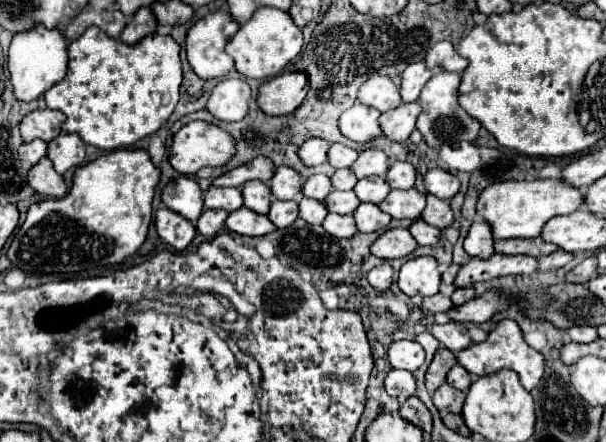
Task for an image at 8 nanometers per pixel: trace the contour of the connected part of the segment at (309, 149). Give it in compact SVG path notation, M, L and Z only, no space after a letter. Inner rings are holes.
M308 139L300 147L298 155L306 165L322 165L322 163L328 161L328 149L330 149L328 141L324 141L324 139Z

